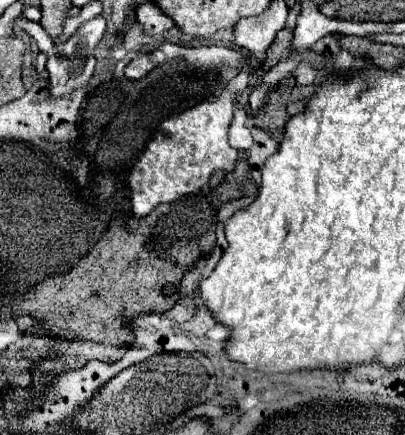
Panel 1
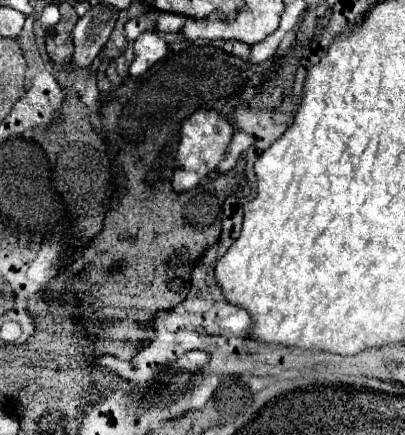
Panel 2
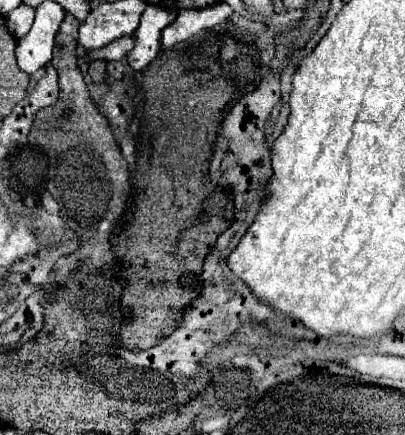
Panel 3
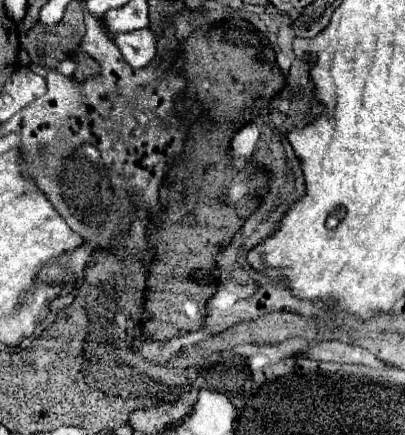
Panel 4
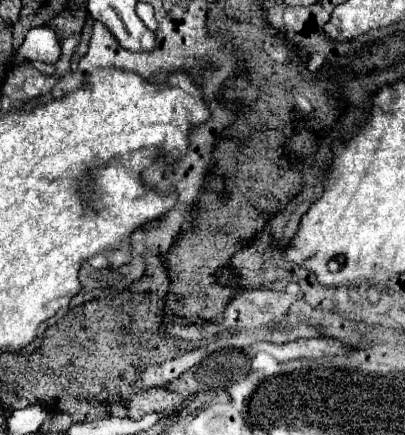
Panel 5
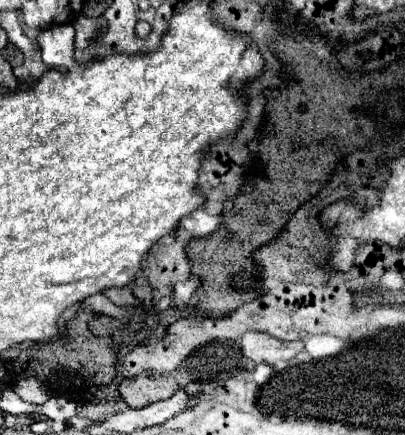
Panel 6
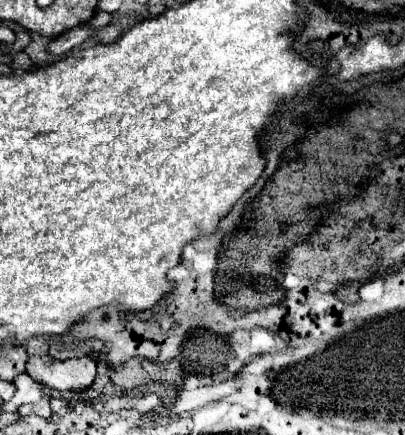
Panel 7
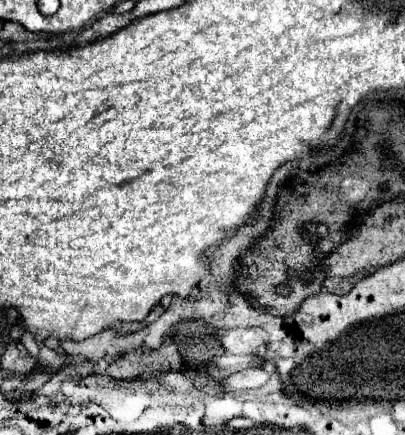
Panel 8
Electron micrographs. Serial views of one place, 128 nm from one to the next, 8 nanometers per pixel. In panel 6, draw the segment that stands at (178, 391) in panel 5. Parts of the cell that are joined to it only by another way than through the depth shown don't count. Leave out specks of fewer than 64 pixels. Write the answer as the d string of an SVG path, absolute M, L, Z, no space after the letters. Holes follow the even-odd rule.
M180 366L170 376L156 378L156 376L142 374L138 378L124 380L118 390L130 408L144 408L148 404L154 404L154 402L174 396L188 382L190 382L190 374L184 366Z

